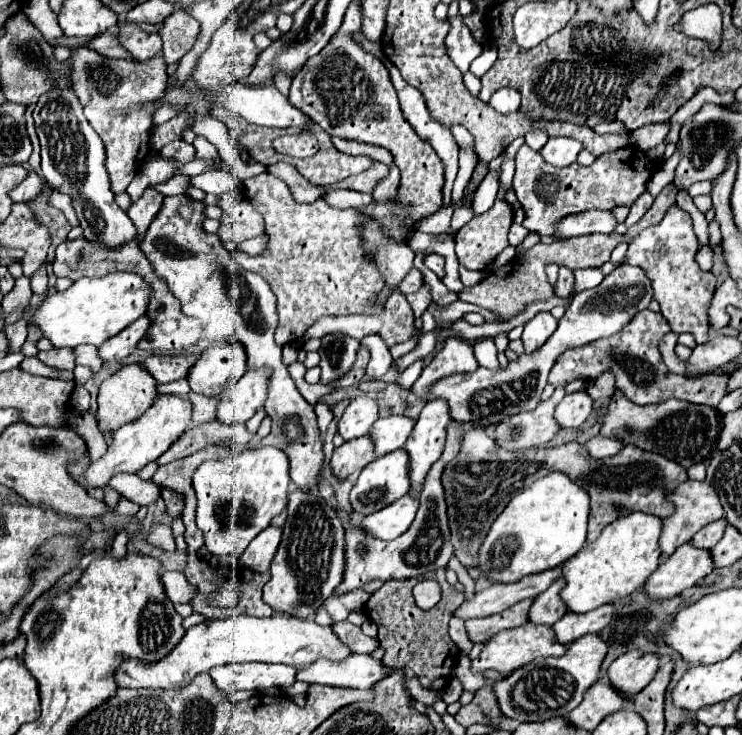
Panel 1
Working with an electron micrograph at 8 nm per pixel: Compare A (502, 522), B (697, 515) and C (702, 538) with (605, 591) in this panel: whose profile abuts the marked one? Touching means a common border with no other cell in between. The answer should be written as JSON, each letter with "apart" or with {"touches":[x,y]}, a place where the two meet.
{"A":{"touches":[574,555]},"B":{"touches":[660,537]},"C":"apart"}

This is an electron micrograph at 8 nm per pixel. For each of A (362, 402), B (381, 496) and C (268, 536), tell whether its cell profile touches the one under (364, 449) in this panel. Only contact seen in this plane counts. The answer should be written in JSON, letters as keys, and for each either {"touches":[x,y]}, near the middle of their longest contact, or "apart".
{"A":{"touches":[356,437]},"B":{"touches":[365,466]},"C":"apart"}

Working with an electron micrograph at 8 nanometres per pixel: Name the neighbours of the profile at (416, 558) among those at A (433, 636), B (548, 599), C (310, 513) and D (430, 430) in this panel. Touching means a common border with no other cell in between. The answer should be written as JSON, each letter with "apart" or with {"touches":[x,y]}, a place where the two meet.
{"A":{"touches":[415,576]},"B":"apart","C":{"touches":[344,546]},"D":{"touches":[438,457]}}

